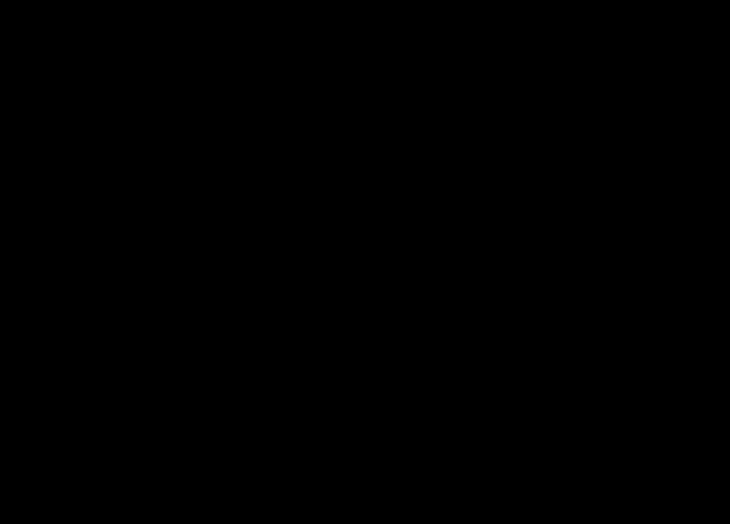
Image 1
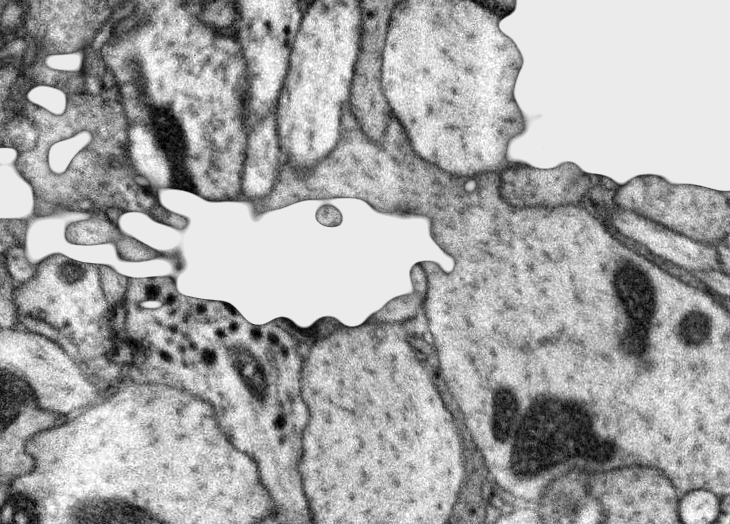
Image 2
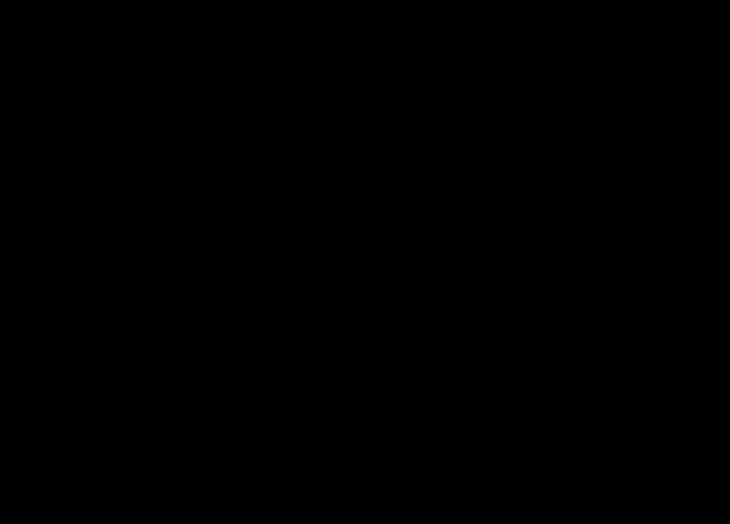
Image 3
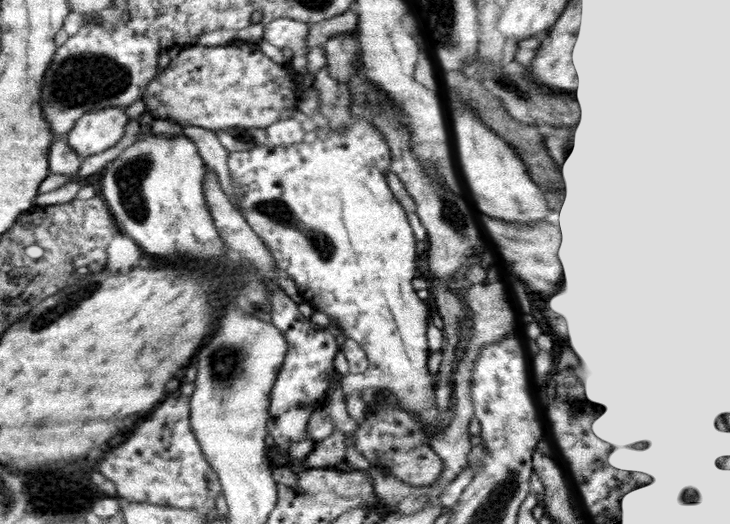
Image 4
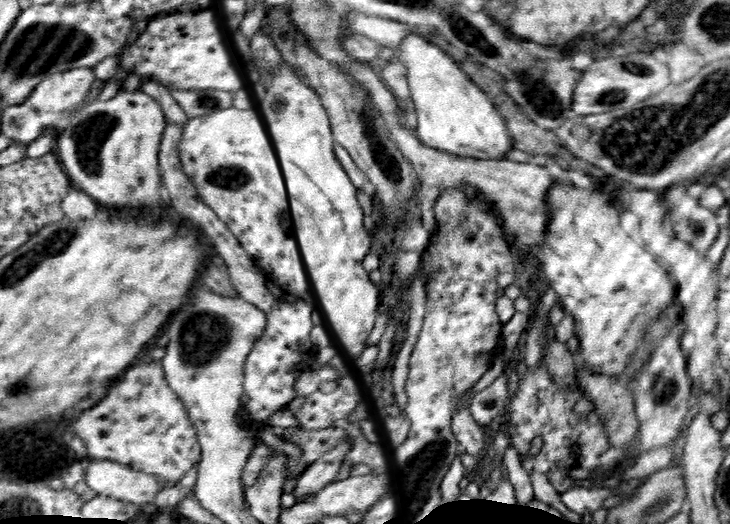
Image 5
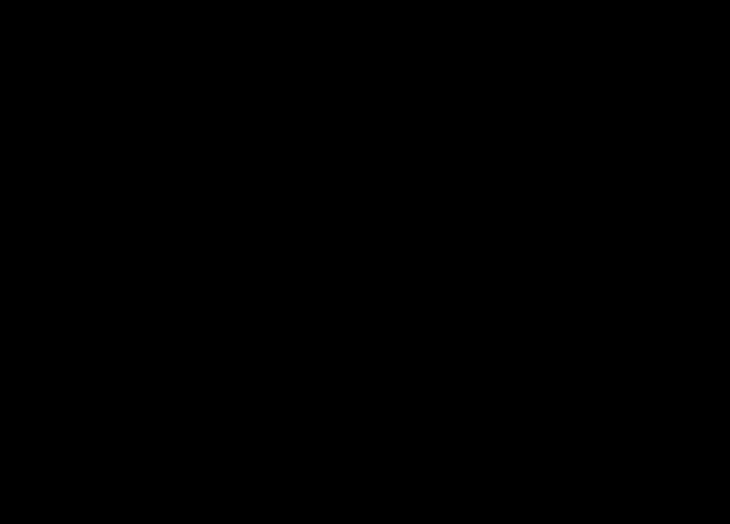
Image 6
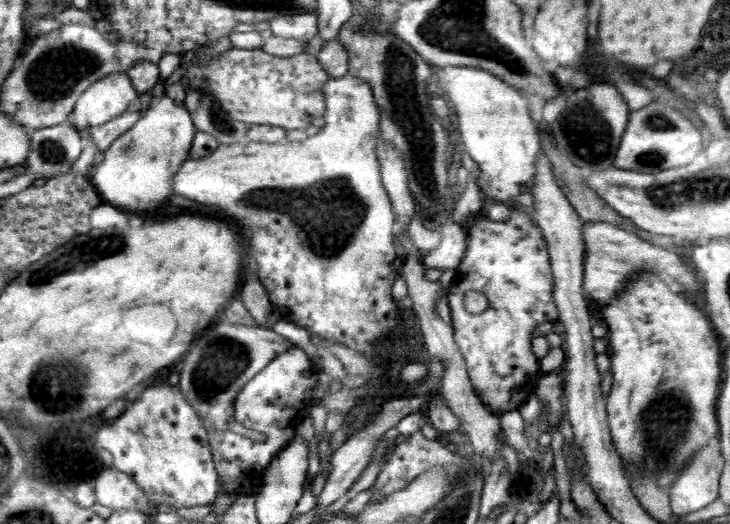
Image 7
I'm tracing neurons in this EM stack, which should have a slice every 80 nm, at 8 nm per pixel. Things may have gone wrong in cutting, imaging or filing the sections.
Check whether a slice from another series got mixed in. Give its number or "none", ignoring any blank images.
2

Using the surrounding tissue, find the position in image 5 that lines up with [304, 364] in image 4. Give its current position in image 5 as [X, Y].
[282, 336]

